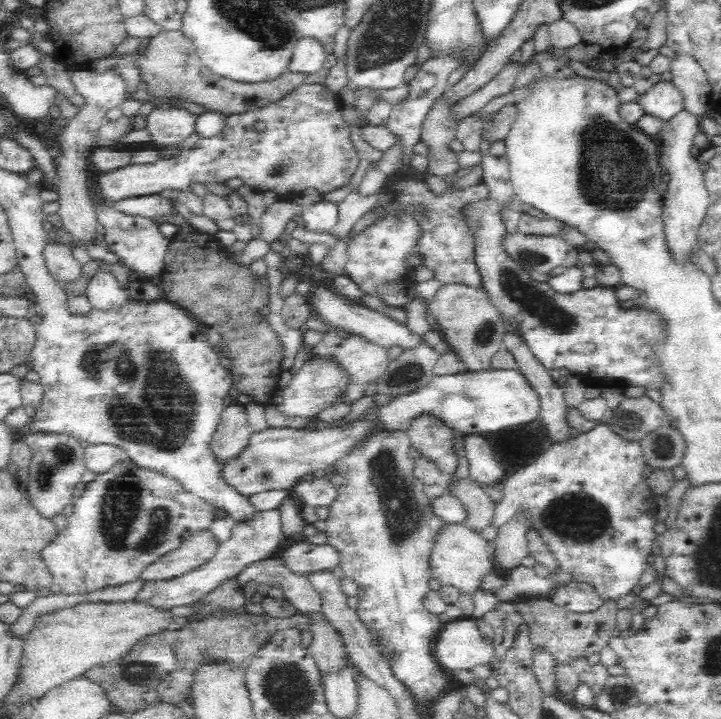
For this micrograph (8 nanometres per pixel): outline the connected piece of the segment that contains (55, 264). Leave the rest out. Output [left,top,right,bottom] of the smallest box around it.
[41,242,82,283]

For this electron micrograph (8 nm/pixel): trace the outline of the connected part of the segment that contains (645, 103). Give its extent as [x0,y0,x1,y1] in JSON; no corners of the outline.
[636,81,684,121]

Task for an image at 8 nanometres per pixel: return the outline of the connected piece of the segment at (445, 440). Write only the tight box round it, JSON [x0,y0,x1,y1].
[405,413,458,474]

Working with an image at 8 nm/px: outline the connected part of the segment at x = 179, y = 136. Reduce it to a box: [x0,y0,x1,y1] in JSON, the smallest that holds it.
[145,107,198,149]

